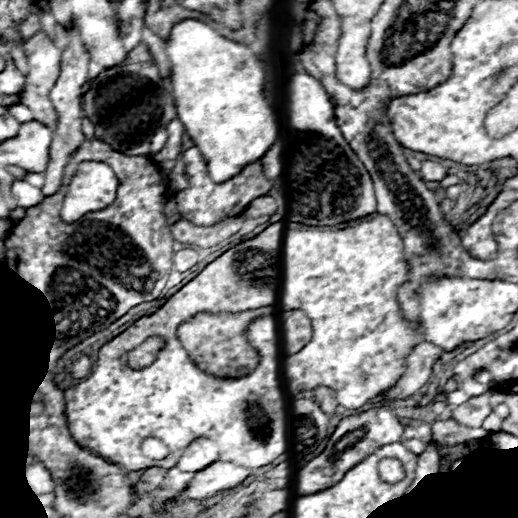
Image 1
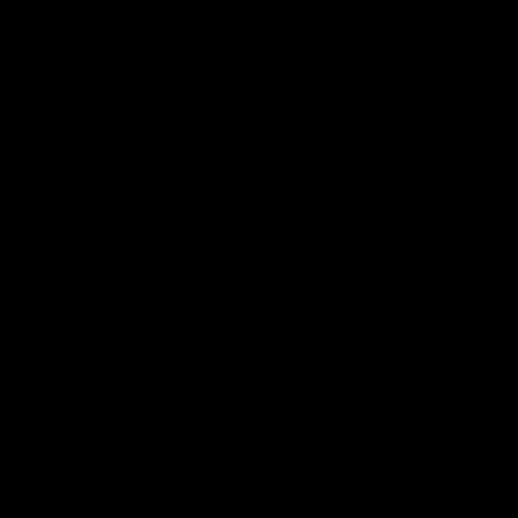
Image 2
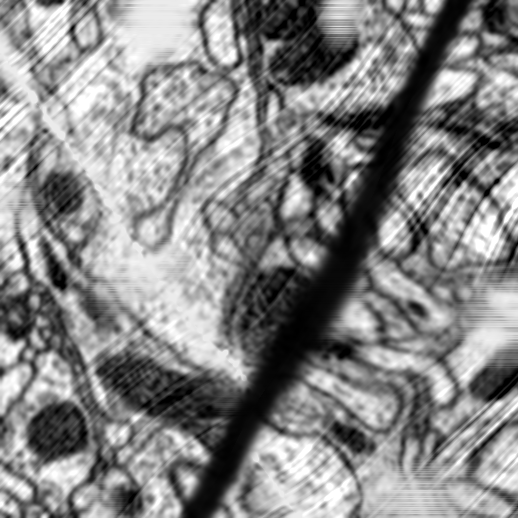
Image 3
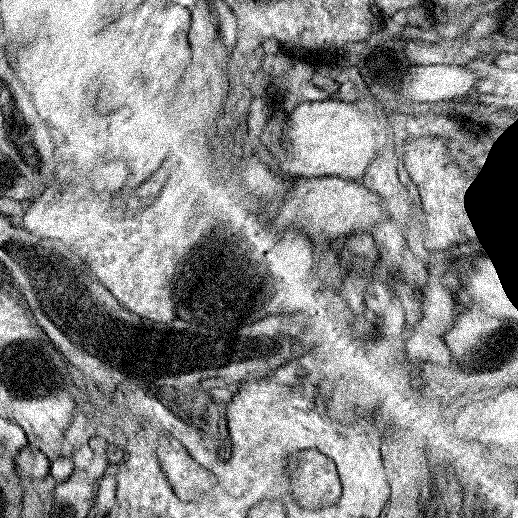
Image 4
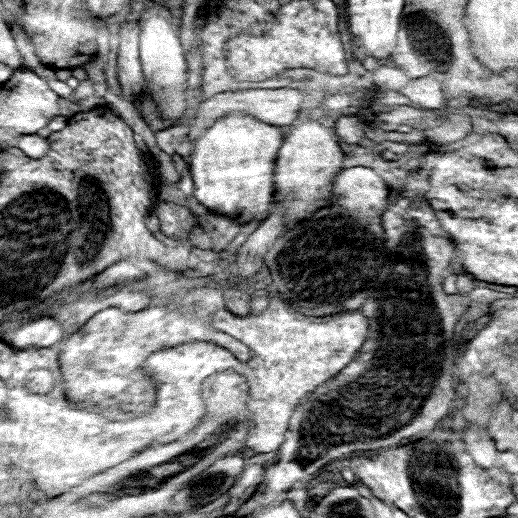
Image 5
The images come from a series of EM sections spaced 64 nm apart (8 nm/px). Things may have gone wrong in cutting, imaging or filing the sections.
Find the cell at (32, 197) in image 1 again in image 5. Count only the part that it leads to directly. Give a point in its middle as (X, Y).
(60, 122)

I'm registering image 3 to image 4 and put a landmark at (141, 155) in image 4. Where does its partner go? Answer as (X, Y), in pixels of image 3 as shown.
(153, 184)

